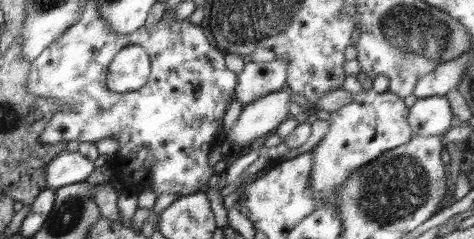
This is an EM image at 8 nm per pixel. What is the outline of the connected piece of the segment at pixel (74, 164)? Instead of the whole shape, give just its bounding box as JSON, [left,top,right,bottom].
[46,151,95,188]

